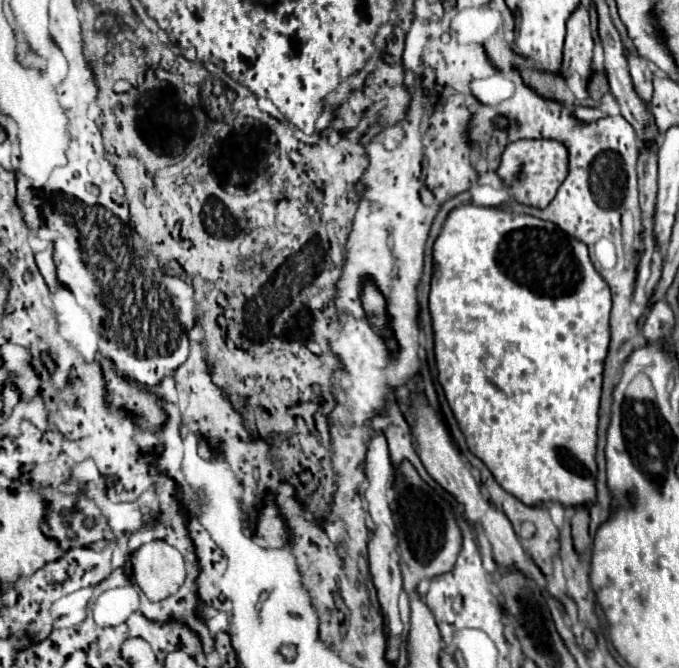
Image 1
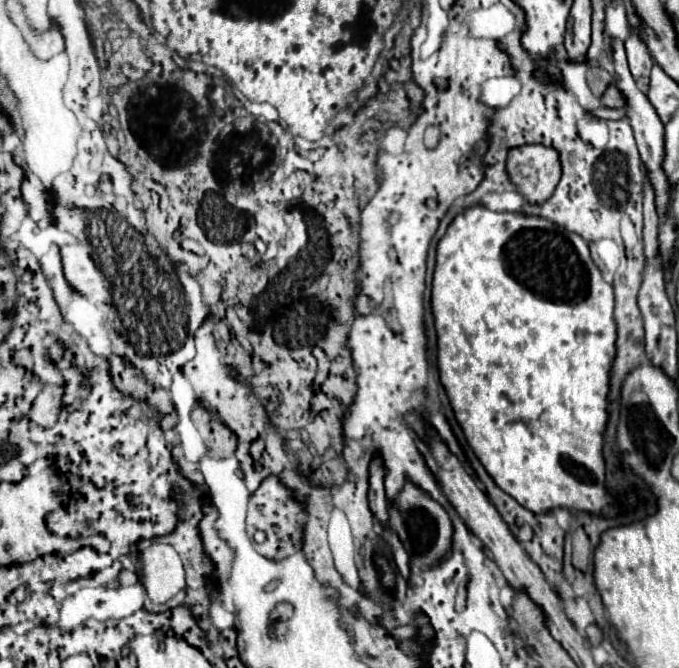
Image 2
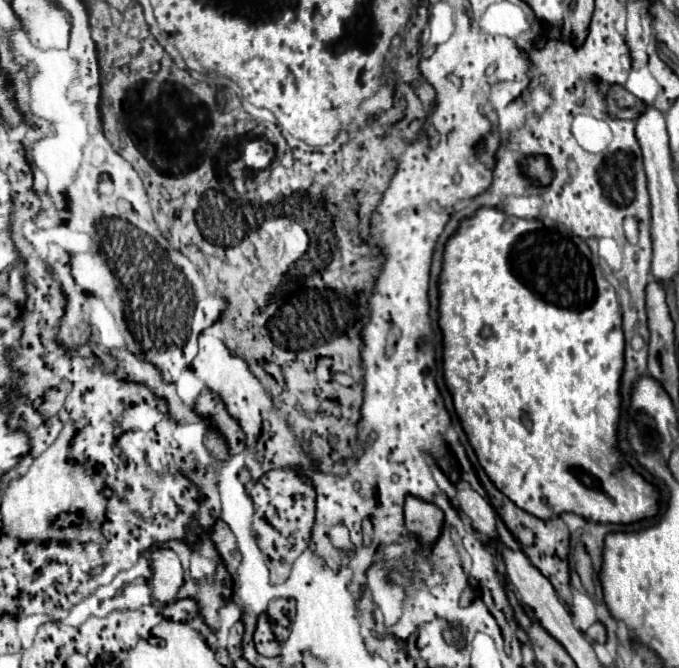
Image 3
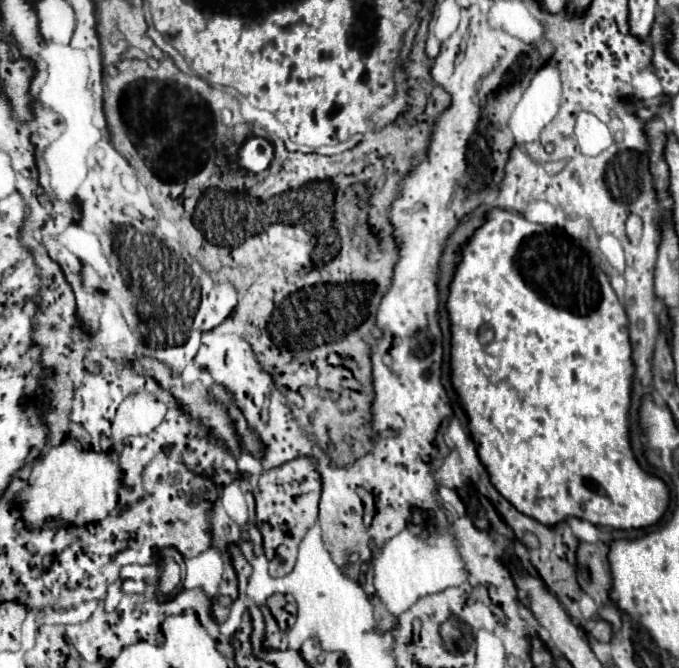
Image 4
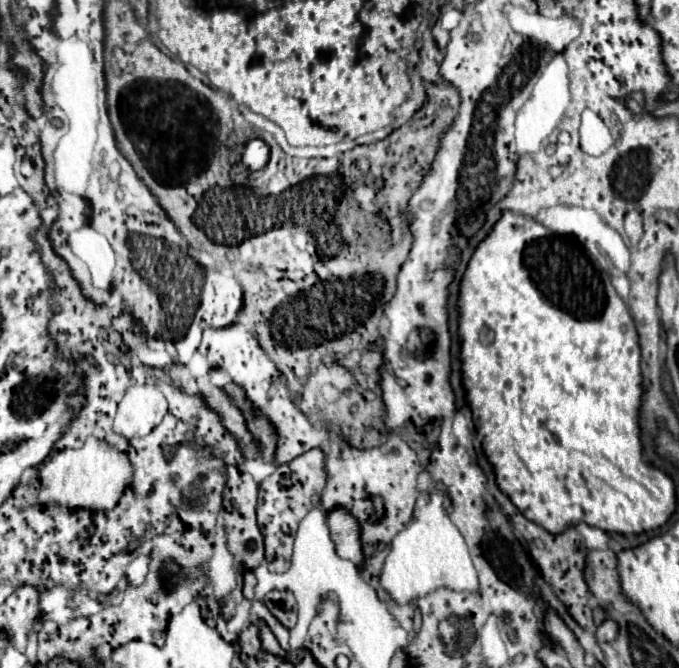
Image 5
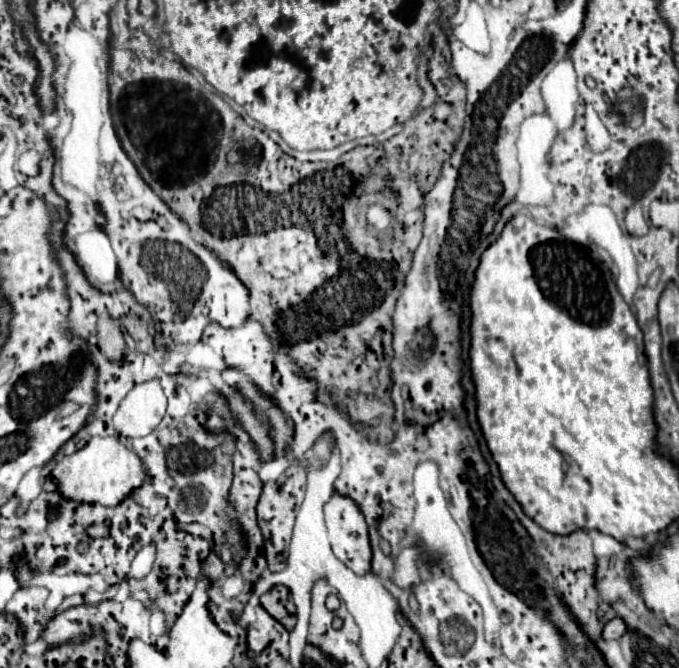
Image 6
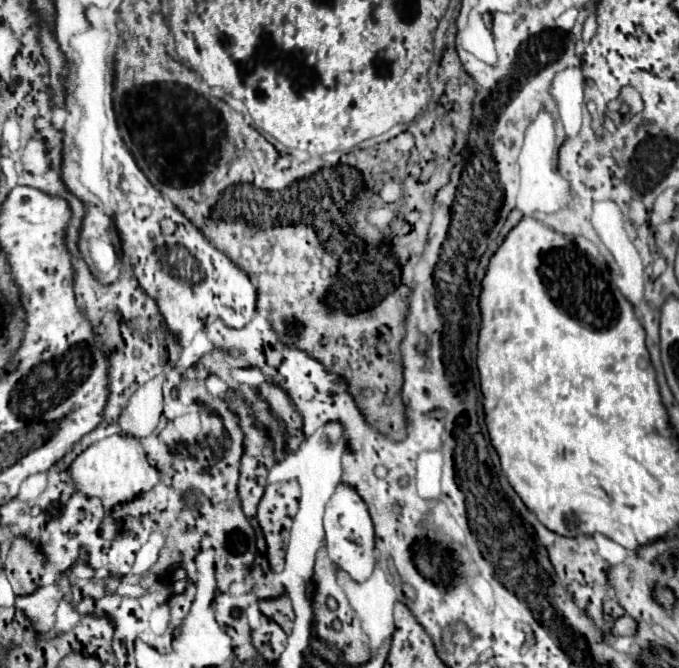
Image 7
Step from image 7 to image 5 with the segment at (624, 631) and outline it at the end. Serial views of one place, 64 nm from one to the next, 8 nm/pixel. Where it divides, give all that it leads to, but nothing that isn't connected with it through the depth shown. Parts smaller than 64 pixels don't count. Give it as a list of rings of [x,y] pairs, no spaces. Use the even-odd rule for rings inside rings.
[[[604,620],[596,630],[598,642],[612,642],[616,634],[618,634],[618,624],[614,620]]]

